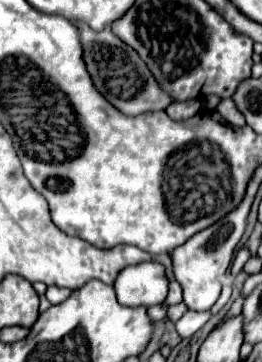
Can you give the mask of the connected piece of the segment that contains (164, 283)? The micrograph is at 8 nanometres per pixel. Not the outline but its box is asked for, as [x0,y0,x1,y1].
[114,260,168,306]

